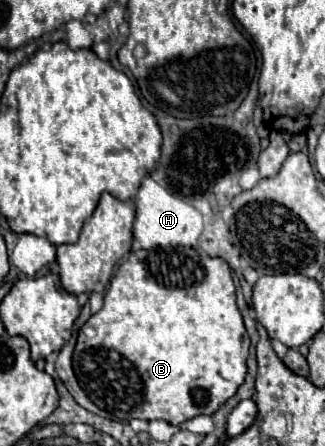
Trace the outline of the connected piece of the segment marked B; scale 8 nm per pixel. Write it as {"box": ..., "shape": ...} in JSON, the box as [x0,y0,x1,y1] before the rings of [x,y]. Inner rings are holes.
{"box":[72,247,250,427],"shape":[[[168,247],[168,249],[158,249],[156,251],[134,251],[128,255],[128,259],[118,267],[114,279],[110,281],[110,287],[104,295],[104,307],[92,315],[78,332],[78,339],[72,357],[72,367],[78,377],[80,387],[86,391],[90,401],[98,405],[100,409],[108,411],[112,417],[120,421],[130,421],[130,419],[164,419],[170,425],[178,427],[180,423],[196,417],[196,415],[212,415],[236,389],[244,383],[246,377],[246,359],[248,359],[248,347],[250,339],[242,323],[242,315],[236,307],[236,291],[234,291],[234,281],[232,281],[232,271],[224,259],[218,257],[208,257],[200,255],[192,247]]]}

